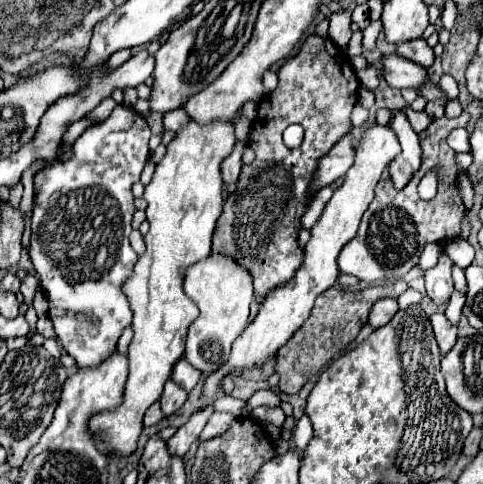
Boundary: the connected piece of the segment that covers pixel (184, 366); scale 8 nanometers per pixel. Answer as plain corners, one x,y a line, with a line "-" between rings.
180,359
172,369
172,381
178,383
188,393
196,387
196,383
202,379
202,373
198,369
192,369
192,365
186,359

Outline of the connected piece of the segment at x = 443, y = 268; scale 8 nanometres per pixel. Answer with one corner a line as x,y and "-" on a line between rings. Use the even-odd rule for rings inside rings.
442,245
442,253
440,253
438,263
432,269
428,269
426,275
424,275
426,277
426,293
436,305
448,303
448,299
454,291
450,269
452,269
452,261
448,259
444,245

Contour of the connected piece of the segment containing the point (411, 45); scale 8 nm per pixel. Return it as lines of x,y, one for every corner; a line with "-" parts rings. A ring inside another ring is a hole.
414,39
414,41
408,41
408,43
402,43
396,47
396,51
406,57
406,59
412,59
414,63
422,65
424,69
430,69
432,63
434,63
434,51
432,47
424,41
424,39

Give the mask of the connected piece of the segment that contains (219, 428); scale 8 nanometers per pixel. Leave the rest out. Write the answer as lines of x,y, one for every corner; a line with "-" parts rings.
216,411
216,413
210,417
210,421
206,423
204,431
200,433
200,441
208,441
210,437
216,437
216,435
226,433
226,429
230,427
230,421
234,421
232,415
228,415
228,413
218,413
218,411

